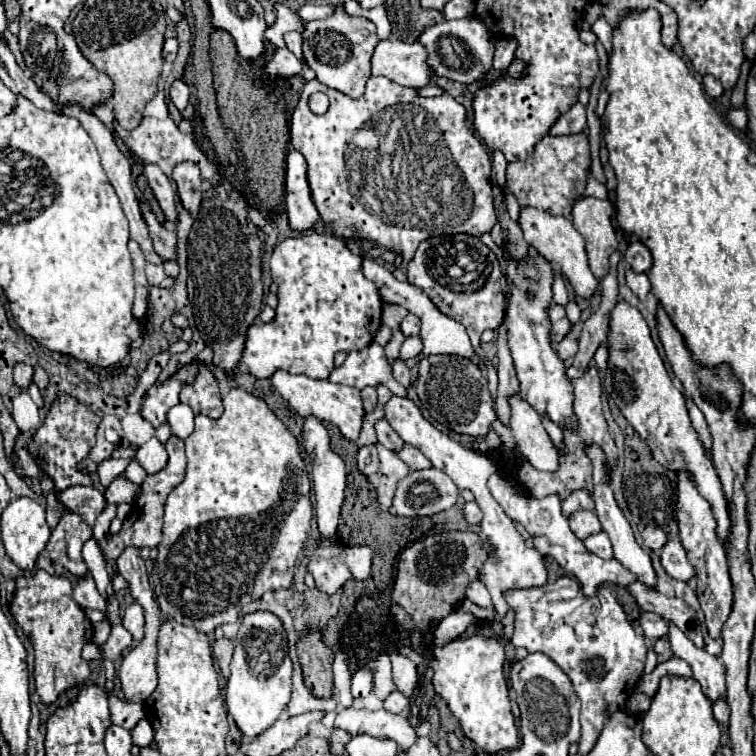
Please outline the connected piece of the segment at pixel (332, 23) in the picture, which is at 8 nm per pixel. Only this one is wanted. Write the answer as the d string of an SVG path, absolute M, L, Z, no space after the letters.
M337 9L335 15L311 21L303 31L303 59L317 73L317 79L331 89L337 89L353 99L361 97L365 83L371 77L371 55L379 43L375 25L363 17L349 17L343 9Z

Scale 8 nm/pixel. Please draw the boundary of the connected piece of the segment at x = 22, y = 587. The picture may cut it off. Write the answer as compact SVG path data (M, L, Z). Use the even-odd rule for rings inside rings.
M37 569L29 577L15 579L15 583L17 591L11 603L11 613L35 649L33 675L41 703L51 705L63 691L89 679L91 667L81 657L81 649L93 639L93 625L85 617L83 609L73 601L73 587L69 579Z

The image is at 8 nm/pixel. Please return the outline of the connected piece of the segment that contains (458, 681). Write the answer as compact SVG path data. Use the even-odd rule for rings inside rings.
M479 635L467 637L467 639L455 639L441 649L433 647L431 653L425 655L425 657L431 661L433 671L435 671L433 687L447 701L451 713L459 719L465 737L469 737L473 743L477 743L481 749L485 749L491 755L497 753L497 751L503 751L503 749L519 747L519 733L517 733L517 727L515 727L515 719L511 715L507 681L503 677L505 653L503 653L503 645L497 639L483 639Z

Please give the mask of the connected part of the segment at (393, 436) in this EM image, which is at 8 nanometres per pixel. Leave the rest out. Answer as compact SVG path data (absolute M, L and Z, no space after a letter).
M385 419L379 421L379 423L375 425L375 429L377 429L377 439L379 439L381 445L385 445L387 449L399 451L399 449L405 445L405 441L391 429L391 425L389 425Z

